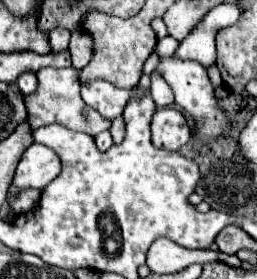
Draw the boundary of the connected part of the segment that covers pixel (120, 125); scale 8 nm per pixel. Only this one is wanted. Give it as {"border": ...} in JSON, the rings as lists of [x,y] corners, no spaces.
{"border":[[[119,116],[113,120],[113,126],[111,126],[111,136],[113,136],[113,142],[115,144],[121,144],[123,138],[125,138],[125,120]]]}

